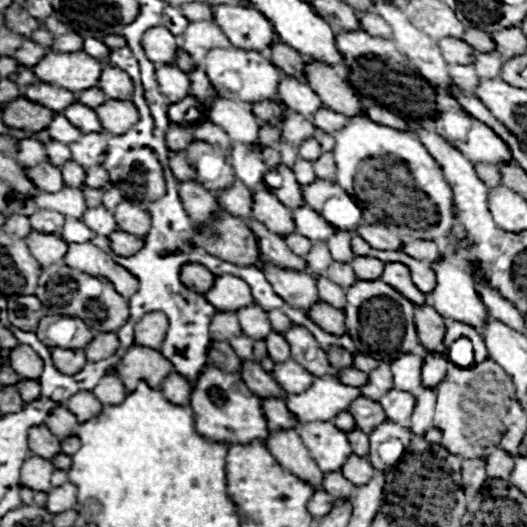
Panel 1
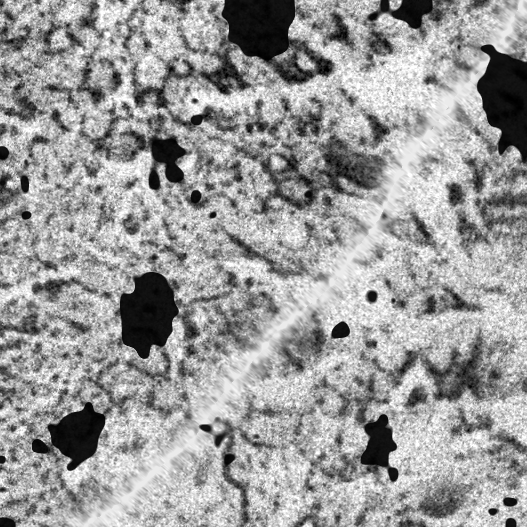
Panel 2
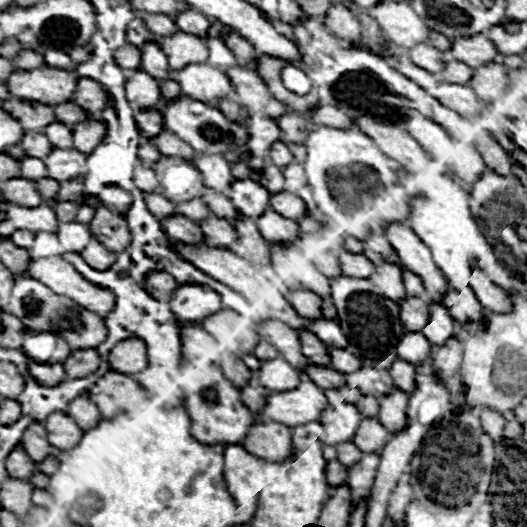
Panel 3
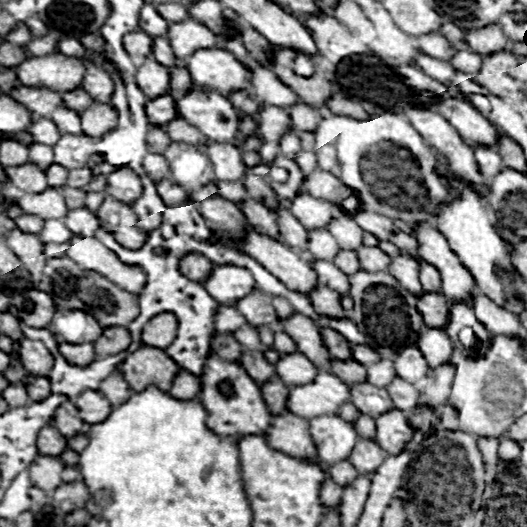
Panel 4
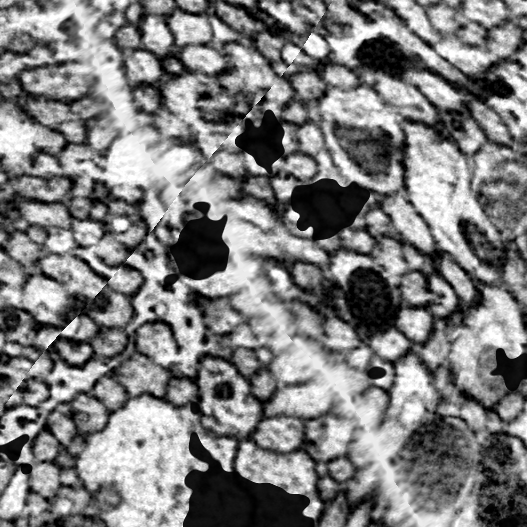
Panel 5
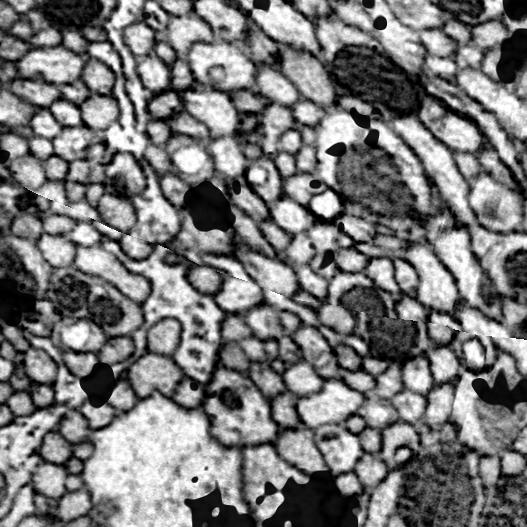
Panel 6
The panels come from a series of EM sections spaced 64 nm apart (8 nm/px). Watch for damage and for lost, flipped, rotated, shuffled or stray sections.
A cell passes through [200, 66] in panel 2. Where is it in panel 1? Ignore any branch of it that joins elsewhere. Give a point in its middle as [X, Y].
[260, 81]

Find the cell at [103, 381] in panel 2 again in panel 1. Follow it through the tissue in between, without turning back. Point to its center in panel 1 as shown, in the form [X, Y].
[140, 364]

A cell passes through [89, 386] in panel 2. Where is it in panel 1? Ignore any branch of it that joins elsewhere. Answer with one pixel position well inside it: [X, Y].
[110, 391]

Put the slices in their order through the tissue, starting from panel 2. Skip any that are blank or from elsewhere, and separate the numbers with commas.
2, 5, 3, 4, 6, 1

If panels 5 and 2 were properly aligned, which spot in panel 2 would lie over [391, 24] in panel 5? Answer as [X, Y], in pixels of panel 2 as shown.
[386, 46]

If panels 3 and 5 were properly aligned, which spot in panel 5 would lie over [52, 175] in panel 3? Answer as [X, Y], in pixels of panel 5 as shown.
[68, 173]

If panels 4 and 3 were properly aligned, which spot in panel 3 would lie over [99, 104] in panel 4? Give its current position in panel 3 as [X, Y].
[94, 119]

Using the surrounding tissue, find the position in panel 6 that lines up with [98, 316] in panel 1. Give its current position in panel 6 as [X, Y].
[112, 320]

